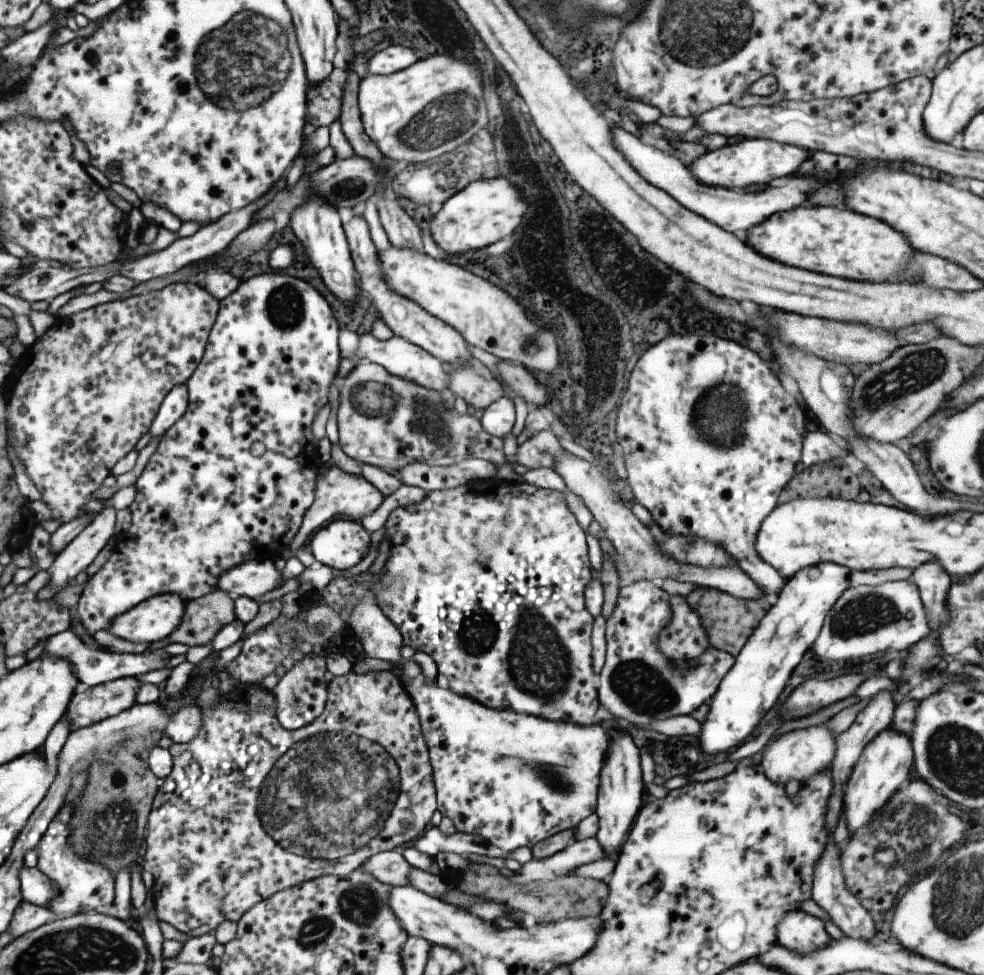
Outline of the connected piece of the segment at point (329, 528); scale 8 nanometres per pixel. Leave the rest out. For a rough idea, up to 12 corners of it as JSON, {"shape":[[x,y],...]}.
{"shape":[[332,520],[308,548],[320,564],[348,570],[368,554],[360,520]]}

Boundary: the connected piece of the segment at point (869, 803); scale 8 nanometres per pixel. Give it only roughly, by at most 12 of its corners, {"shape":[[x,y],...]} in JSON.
{"shape":[[878,732],[843,798],[850,835],[910,784],[910,738]]}

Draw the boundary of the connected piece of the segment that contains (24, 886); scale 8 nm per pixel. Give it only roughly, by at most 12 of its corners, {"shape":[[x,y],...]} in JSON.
{"shape":[[36,866],[18,870],[23,900],[45,907],[60,888]]}

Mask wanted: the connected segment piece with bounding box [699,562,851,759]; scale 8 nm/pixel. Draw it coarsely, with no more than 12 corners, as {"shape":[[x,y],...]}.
{"shape":[[826,562],[787,580],[713,694],[699,736],[724,759],[774,708],[850,588]]}

